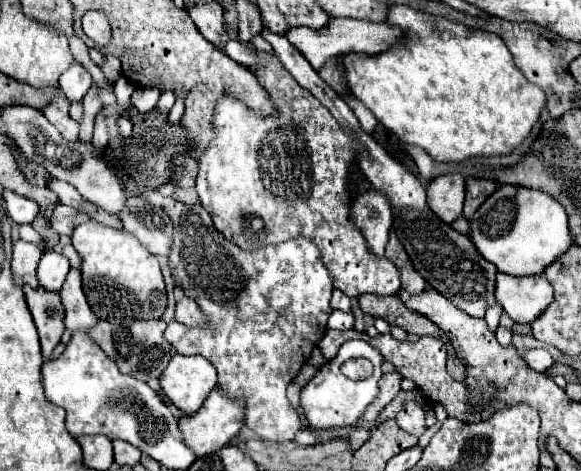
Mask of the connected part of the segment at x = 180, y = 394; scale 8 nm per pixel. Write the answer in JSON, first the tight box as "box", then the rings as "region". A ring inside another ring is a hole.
{"box":[159,354,217,416],"region":[[[175,354],[159,378],[163,394],[187,416],[193,416],[217,386],[217,372],[203,356]]]}

